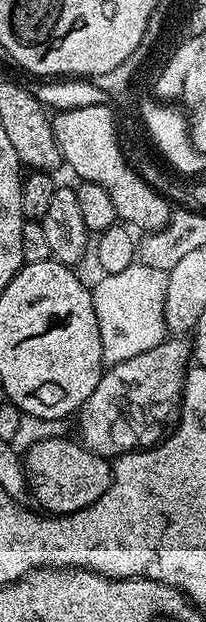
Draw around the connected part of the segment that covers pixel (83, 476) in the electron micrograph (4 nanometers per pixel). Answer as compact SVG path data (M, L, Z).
M65 436L49 437L24 449L27 492L30 497L33 495L37 499L36 507L42 513L70 516L72 512L83 510L103 498L113 481L113 465L106 457L97 456L76 439L69 439Z

